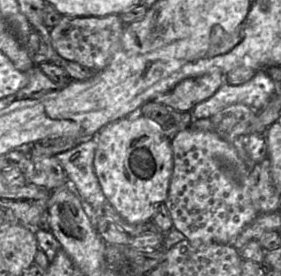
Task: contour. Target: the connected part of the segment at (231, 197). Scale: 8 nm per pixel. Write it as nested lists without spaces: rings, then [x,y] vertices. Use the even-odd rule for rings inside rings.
[[[186,128],[178,132],[171,140],[173,171],[166,205],[173,227],[189,241],[203,243],[230,244],[237,235],[258,215],[249,192],[250,170],[239,158],[236,150],[222,140],[215,132],[197,131]]]

